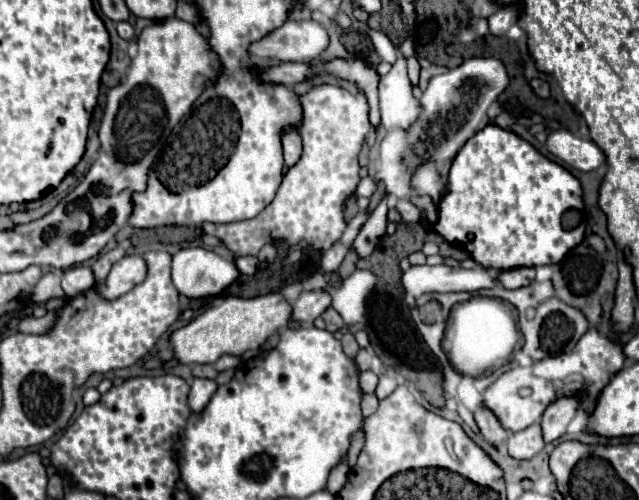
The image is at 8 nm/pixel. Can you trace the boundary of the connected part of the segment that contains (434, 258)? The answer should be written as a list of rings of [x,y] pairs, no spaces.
[[[437,254],[427,257],[426,264],[439,266],[411,266],[403,274],[405,292],[413,296],[425,292],[477,292],[499,284],[498,270],[483,268],[471,258],[460,262],[462,268],[442,263],[444,258]]]

